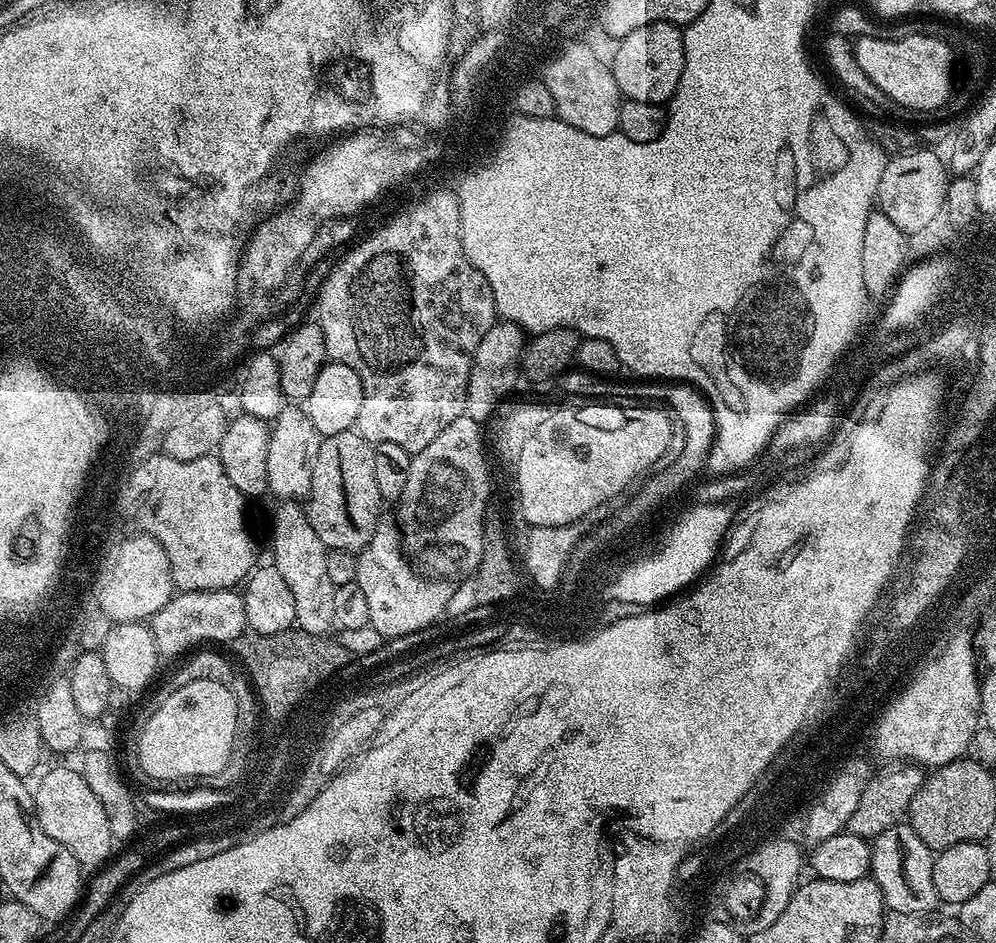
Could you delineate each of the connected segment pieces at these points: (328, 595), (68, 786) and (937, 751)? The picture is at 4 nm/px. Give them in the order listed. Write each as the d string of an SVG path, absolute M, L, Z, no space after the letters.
M284 502L280 506L272 520L271 563L294 593L295 627L306 634L328 636L334 628L333 601L337 587L330 582L330 573L326 570L329 549L324 547L322 538L314 534L314 526L308 524L307 511L299 503Z
M75 767L50 769L41 778L40 785L35 785L34 799L36 817L42 830L46 830L46 834L50 834L54 842L66 846L66 850L74 854L81 866L96 870L113 859L114 839L111 834L111 822L102 802L98 800L98 795L90 790L90 785L80 770Z
M966 636L952 644L943 660L936 660L931 664L904 696L891 703L888 715L884 716L883 724L880 725L880 731L871 738L871 753L874 754L875 759L880 762L905 761L925 770L941 768L943 764L961 759L967 753L964 751L967 750L968 743L976 732L976 724L978 728L980 680L978 672L976 676L975 663L977 664L974 659L973 641Z

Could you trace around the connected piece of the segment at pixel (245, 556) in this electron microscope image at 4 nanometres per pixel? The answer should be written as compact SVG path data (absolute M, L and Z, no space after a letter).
M163 454L148 456L136 472L136 480L128 488L128 512L136 516L140 528L155 532L155 537L166 550L172 567L173 585L181 592L209 592L223 588L235 589L243 585L253 568L257 567L256 544L248 533L244 517L246 497L226 478L219 455L213 454L182 462Z

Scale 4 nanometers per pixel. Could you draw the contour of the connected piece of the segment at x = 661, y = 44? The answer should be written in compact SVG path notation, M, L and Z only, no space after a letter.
M652 20L626 34L610 59L614 82L624 100L667 105L676 92L684 69L684 33L675 24Z

